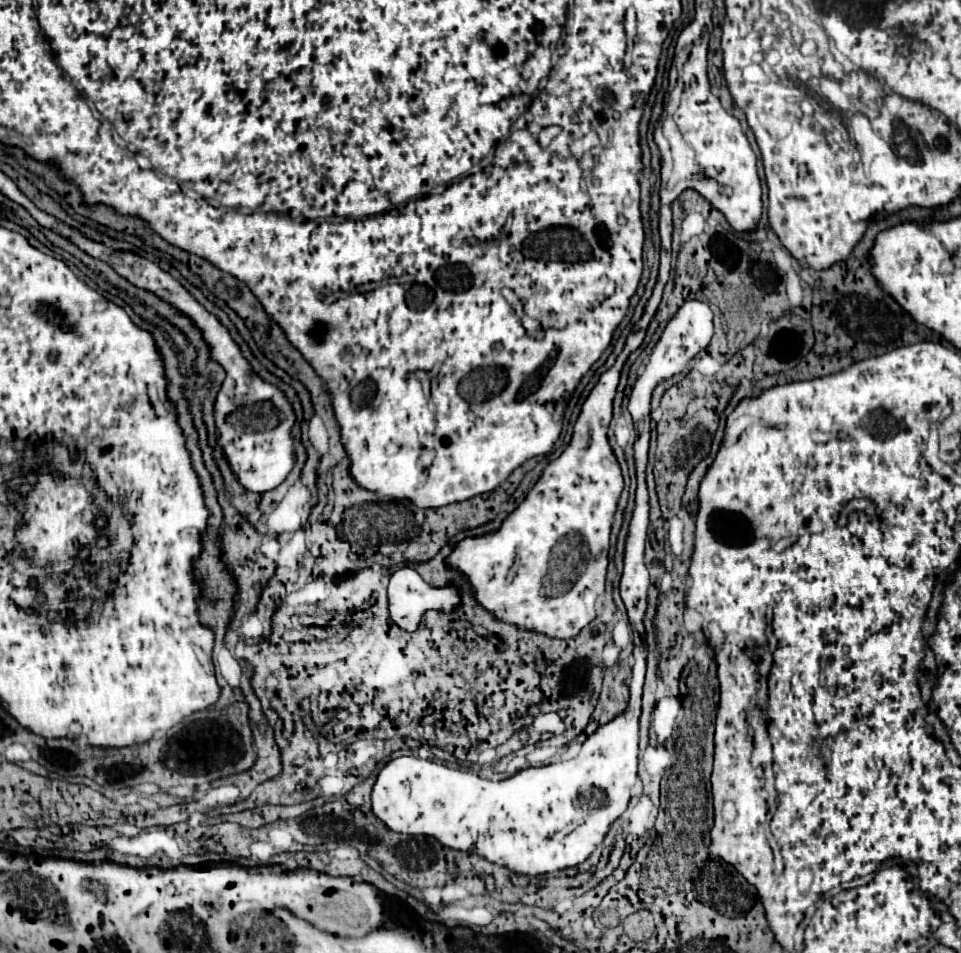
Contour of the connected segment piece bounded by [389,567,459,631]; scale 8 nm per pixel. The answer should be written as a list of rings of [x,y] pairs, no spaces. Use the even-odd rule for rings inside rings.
[[[401,567],[391,575],[389,581],[389,611],[391,611],[391,619],[405,631],[415,631],[419,627],[419,621],[423,617],[425,611],[429,609],[441,609],[441,611],[451,611],[459,605],[459,591],[455,585],[451,587],[431,587],[427,585],[419,573],[413,567]]]

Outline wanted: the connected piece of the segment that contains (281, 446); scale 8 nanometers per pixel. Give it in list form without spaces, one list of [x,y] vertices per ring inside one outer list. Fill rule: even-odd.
[[[65,235],[73,245],[83,249],[87,255],[105,261],[111,265],[123,279],[133,283],[139,289],[151,291],[157,295],[161,301],[169,303],[175,307],[179,313],[187,315],[193,325],[201,331],[209,355],[213,361],[219,361],[223,369],[227,369],[227,379],[223,381],[223,389],[219,389],[219,397],[215,397],[215,427],[217,427],[217,445],[223,449],[225,459],[231,467],[231,471],[237,475],[239,483],[253,493],[265,493],[275,489],[277,485],[283,483],[283,479],[289,475],[295,455],[293,455],[293,445],[291,445],[291,425],[295,421],[293,409],[283,397],[283,393],[269,385],[263,383],[259,377],[251,375],[247,361],[243,359],[239,347],[231,339],[229,331],[213,317],[207,313],[169,273],[163,273],[155,263],[135,255],[135,253],[123,253],[123,251],[113,251],[107,249],[101,243],[93,243],[85,239],[83,235]],[[119,259],[119,261],[113,261]]]

